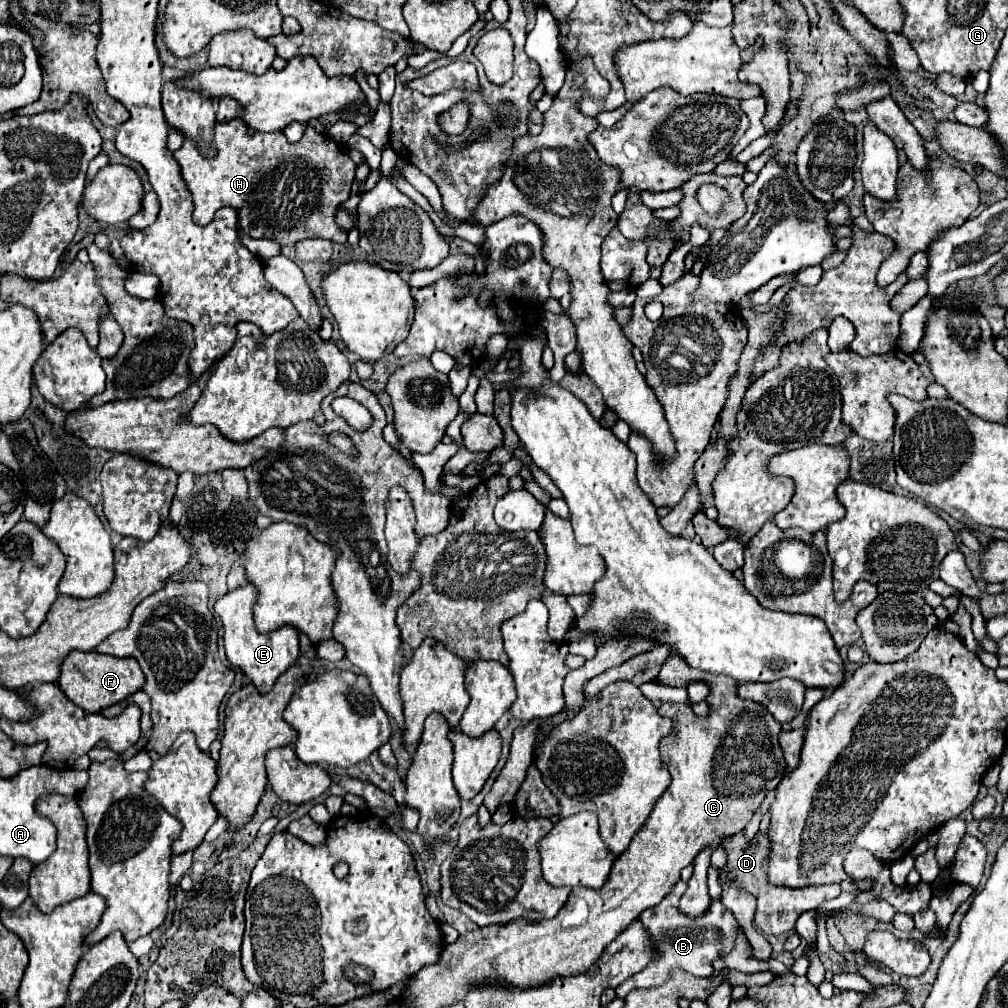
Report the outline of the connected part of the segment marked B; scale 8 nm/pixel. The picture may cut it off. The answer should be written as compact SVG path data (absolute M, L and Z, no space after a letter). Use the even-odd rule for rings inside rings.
M674 892L670 896L666 896L658 908L644 910L640 914L640 922L646 928L646 932L652 940L652 946L658 954L642 972L634 974L630 980L622 982L622 986L616 988L618 998L626 998L628 992L634 988L660 986L670 976L672 968L682 968L688 974L698 976L698 978L712 976L712 960L716 960L720 956L720 952L728 954L732 950L736 930L740 928L736 918L732 916L732 912L726 910L720 900L710 902L710 908L702 916L688 918L678 908L674 908Z

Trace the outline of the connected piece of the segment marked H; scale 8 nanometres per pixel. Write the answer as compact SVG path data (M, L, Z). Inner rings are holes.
M234 118L226 124L216 124L216 136L214 136L218 154L216 158L202 158L200 150L194 146L190 138L184 140L184 144L174 152L174 158L180 164L182 178L192 194L194 202L194 218L198 226L208 226L222 206L230 206L238 210L238 228L244 230L250 238L264 238L268 230L280 232L280 246L296 244L304 238L330 238L332 242L344 244L346 232L338 228L334 222L336 208L348 200L356 164L350 160L346 148L342 150L336 142L332 142L326 134L316 132L312 126L308 126L302 140L296 144L290 144L284 136L284 132L270 132L270 134L248 134L246 124L240 118Z

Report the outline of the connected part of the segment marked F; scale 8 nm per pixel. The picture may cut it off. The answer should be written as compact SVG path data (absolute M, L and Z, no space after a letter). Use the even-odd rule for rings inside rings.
M70 652L66 660L62 662L60 676L58 676L58 686L66 694L66 698L74 704L78 704L86 712L102 712L104 708L118 704L126 700L130 694L140 690L144 682L144 674L138 666L138 662L128 660L128 658L114 658L114 656L104 656L98 652Z

